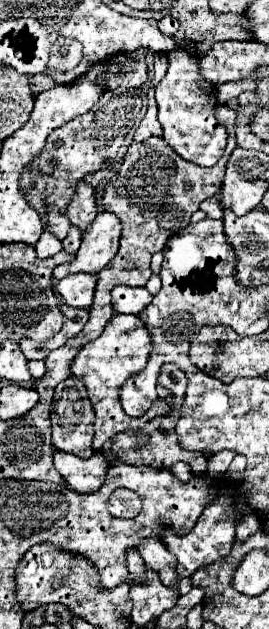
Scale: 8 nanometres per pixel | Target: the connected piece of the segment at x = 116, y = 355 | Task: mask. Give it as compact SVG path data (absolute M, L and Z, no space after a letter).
M115 313L111 317L111 321L105 325L105 331L99 335L99 339L87 343L85 347L81 347L81 351L75 355L75 359L71 363L71 375L83 381L83 385L87 389L87 397L93 403L95 427L99 427L99 441L93 441L93 449L95 451L99 451L103 447L103 443L107 439L111 439L113 435L123 433L127 429L139 429L147 421L169 413L169 405L167 403L155 401L155 405L143 417L133 419L119 405L119 389L121 389L121 385L131 375L143 371L143 367L147 365L149 351L151 351L151 337L149 337L147 329L143 329L143 321L137 315L117 315Z

